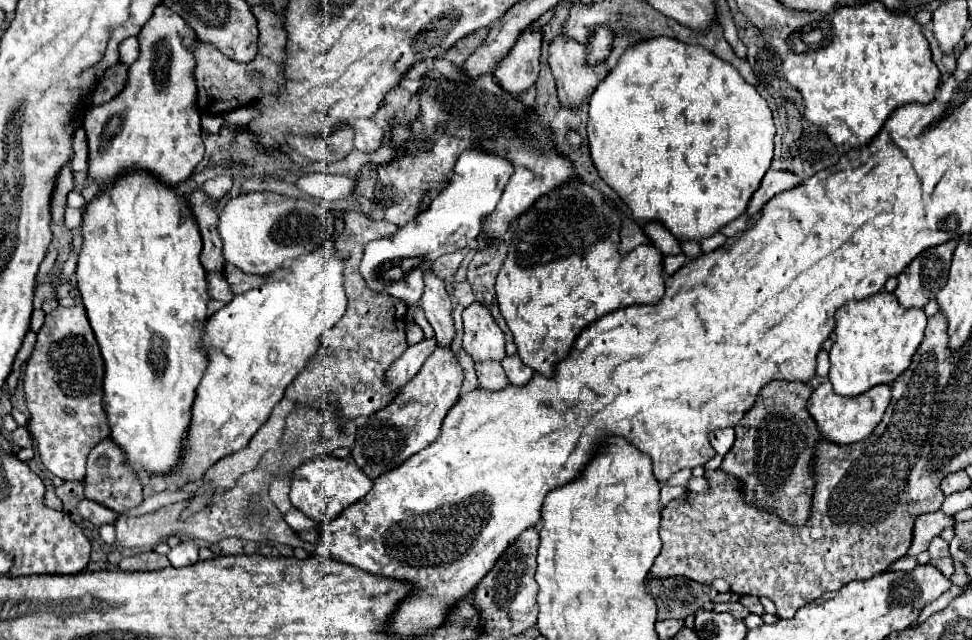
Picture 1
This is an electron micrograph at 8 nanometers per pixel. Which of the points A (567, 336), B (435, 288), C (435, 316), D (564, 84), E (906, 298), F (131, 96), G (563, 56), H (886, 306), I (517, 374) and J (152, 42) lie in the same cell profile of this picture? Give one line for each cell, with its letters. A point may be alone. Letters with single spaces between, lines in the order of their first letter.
A
B C
D G
E
F J
H
I

